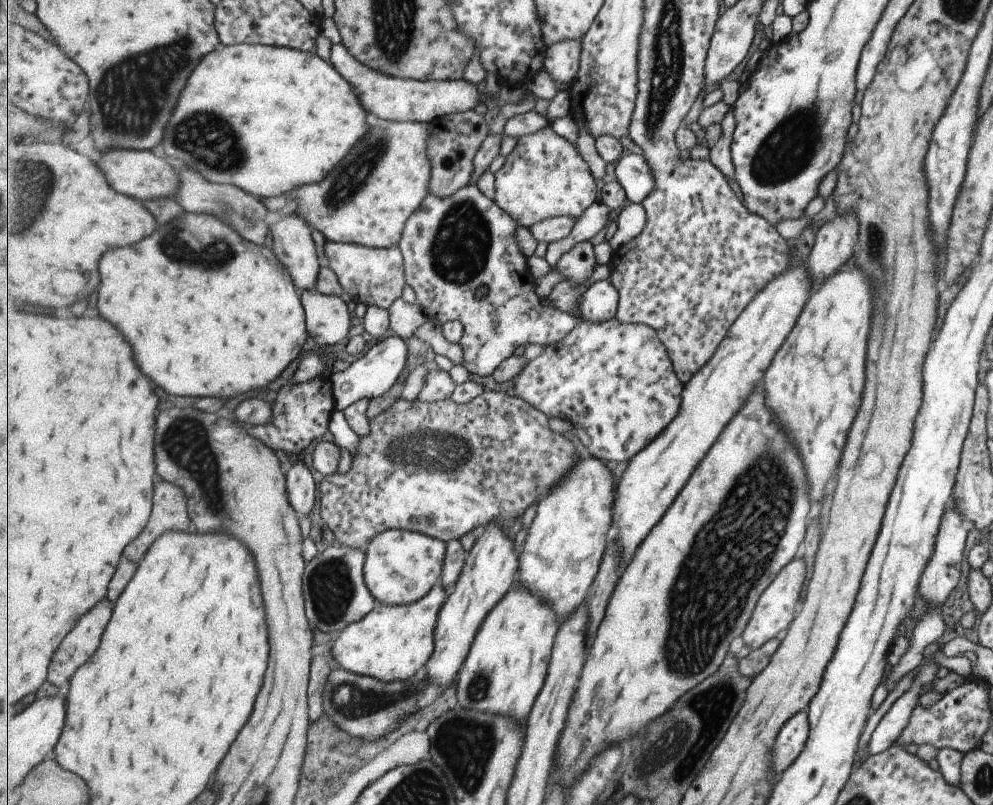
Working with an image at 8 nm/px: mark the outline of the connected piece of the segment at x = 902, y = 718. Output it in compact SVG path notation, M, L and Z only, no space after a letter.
M927 662L919 670L911 685L880 718L876 728L871 734L868 743L869 755L874 755L887 750L894 744L896 736L901 732L909 718L911 709L917 703L917 692L921 690L923 684L936 680L935 671L939 666Z

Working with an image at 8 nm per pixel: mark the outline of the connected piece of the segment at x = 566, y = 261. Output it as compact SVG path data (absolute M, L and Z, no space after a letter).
M583 241L561 257L558 271L566 278L566 286L574 286L583 284L587 278L591 278L595 264L597 260L595 260L594 241Z

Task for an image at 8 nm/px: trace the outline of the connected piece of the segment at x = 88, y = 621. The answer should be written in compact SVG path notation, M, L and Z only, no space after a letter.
M109 600L101 602L89 616L81 618L81 624L73 628L73 632L61 644L61 652L56 652L52 666L48 672L48 680L56 686L61 686L75 674L75 670L87 662L101 644L101 636L109 626L113 606Z

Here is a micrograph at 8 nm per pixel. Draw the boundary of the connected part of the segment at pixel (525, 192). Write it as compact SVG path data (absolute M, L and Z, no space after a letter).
M550 126L520 138L505 166L496 172L494 200L520 226L527 228L541 221L569 215L581 218L599 196L591 168L580 149L561 138Z

